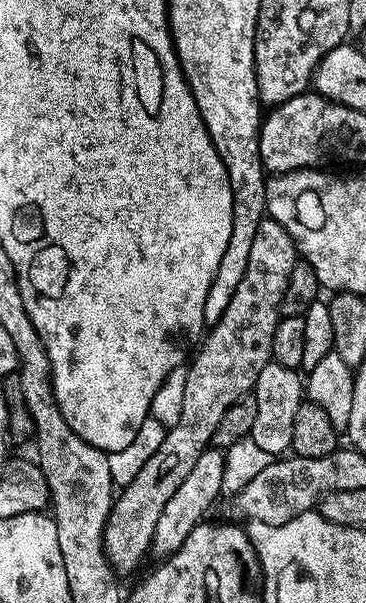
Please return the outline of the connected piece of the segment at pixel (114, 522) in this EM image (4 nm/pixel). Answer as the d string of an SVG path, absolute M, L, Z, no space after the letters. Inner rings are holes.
M269 217L262 219L260 229L256 229L256 237L252 240L244 277L240 277L240 285L236 285L236 293L232 293L228 309L224 309L224 313L212 324L209 328L210 336L208 331L189 360L189 375L184 384L184 405L181 406L180 421L167 430L164 441L160 441L160 449L156 449L156 453L148 457L144 469L131 474L130 484L123 491L121 488L120 494L110 507L110 516L104 525L102 544L111 569L119 576L132 574L137 569L138 562L144 557L147 558L150 543L156 533L156 525L160 522L160 513L164 513L164 505L168 505L172 493L180 489L184 477L192 473L200 453L204 453L211 446L211 439L216 427L223 420L224 413L228 412L233 403L253 392L256 377L260 377L260 369L264 369L264 365L272 362L272 337L276 333L276 325L280 318L284 289L288 289L288 277L292 277L292 269L299 259L298 248L294 246L292 237L284 229L284 225Z

